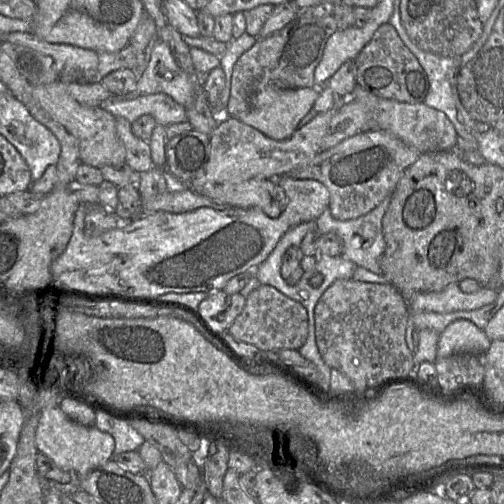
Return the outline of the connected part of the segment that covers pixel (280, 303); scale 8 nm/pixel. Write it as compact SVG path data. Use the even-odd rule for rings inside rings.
M262 284L246 297L243 311L228 328L237 340L257 346L262 351L298 350L308 336L308 312L299 302L273 286Z

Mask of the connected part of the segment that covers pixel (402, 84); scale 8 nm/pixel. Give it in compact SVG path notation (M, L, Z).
M382 24L355 58L356 84L382 98L407 103L420 103L429 89L427 75L416 56L404 44L396 29Z

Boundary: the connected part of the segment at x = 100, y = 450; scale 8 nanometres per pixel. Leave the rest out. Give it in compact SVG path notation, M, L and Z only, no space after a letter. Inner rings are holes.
M59 406L46 407L39 414L35 443L39 453L50 458L60 469L74 474L75 477L83 477L111 460L115 448L112 435L95 426L88 427L74 422Z

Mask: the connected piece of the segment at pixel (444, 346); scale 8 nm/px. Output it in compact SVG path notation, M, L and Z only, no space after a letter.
M458 319L450 323L439 336L437 358L456 354L485 354L491 339L473 322Z

